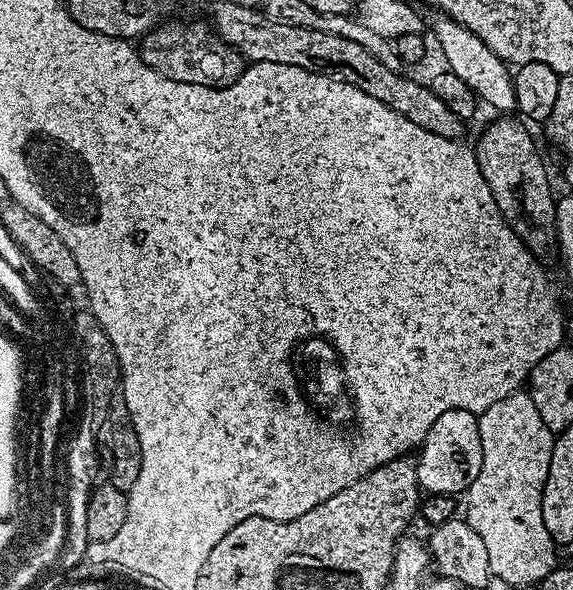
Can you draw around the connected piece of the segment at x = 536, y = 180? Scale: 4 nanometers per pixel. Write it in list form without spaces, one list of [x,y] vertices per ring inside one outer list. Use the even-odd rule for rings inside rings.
[[[495,118],[479,136],[479,145],[474,145],[473,155],[479,166],[487,189],[493,194],[495,210],[502,214],[514,236],[521,238],[527,251],[543,258],[557,244],[555,218],[557,194],[551,191],[547,168],[539,157],[539,148],[527,133],[526,123],[518,124],[515,118]]]

